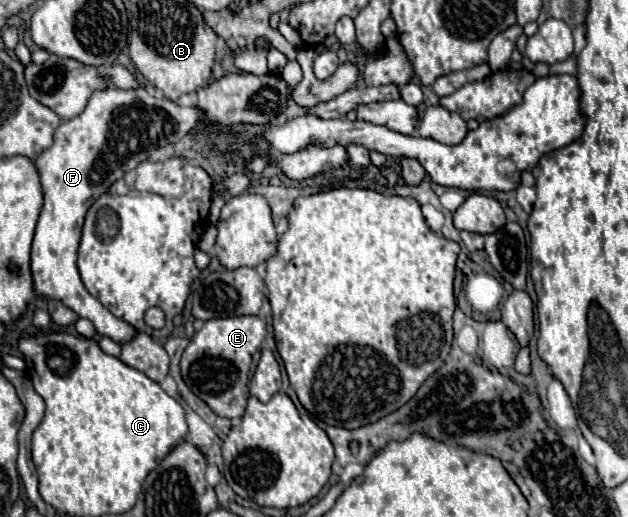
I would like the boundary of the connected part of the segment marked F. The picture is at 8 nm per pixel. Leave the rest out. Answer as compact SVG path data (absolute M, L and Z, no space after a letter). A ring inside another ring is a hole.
M107 86L105 90L91 94L79 116L61 122L55 130L53 146L35 158L43 186L43 208L31 250L35 290L45 298L61 300L81 318L89 318L101 336L109 336L115 342L125 344L137 332L127 322L115 318L83 286L77 270L77 250L86 213L113 182L123 178L125 172L137 168L157 148L175 144L191 128L195 128L199 116L199 108L181 108L175 102L153 98L141 86L129 90ZM69 136L73 136L73 140L69 140ZM77 136L93 136L93 144L85 144L85 140L77 140Z

